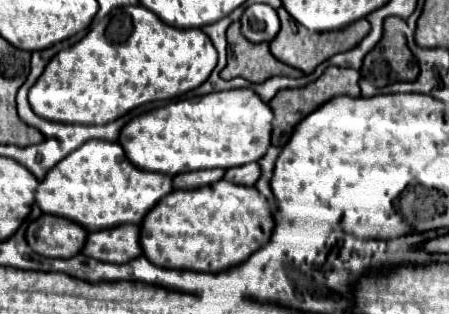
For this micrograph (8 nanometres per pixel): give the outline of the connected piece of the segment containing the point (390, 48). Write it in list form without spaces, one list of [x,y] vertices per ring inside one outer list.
[[[387,17],[383,25],[383,37],[375,49],[363,59],[359,69],[361,79],[373,87],[385,87],[397,81],[415,81],[419,65],[405,41],[405,21],[399,17]]]

